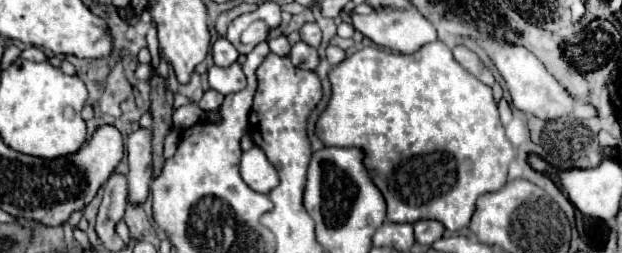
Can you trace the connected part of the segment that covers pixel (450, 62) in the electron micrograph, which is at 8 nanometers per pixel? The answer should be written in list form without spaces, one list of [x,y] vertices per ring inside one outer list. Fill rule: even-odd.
[[[443,42],[425,44],[423,48],[419,48],[413,54],[395,54],[395,52],[377,50],[377,48],[367,46],[367,48],[361,48],[359,52],[351,54],[351,56],[347,56],[339,66],[331,68],[329,80],[331,80],[333,94],[331,94],[327,110],[317,120],[317,134],[327,146],[357,146],[357,148],[365,150],[365,166],[369,168],[375,186],[381,190],[381,194],[387,202],[387,220],[389,222],[409,222],[409,224],[413,224],[417,220],[439,220],[439,222],[445,224],[447,230],[457,232],[457,230],[461,230],[469,224],[473,210],[475,210],[475,202],[481,194],[495,192],[495,190],[505,186],[507,168],[509,168],[511,160],[515,158],[515,150],[513,150],[511,142],[507,140],[505,128],[499,120],[499,110],[497,110],[497,102],[493,98],[493,90],[491,90],[491,86],[485,86],[479,78],[473,78],[473,74],[469,74],[453,58],[451,50]]]

